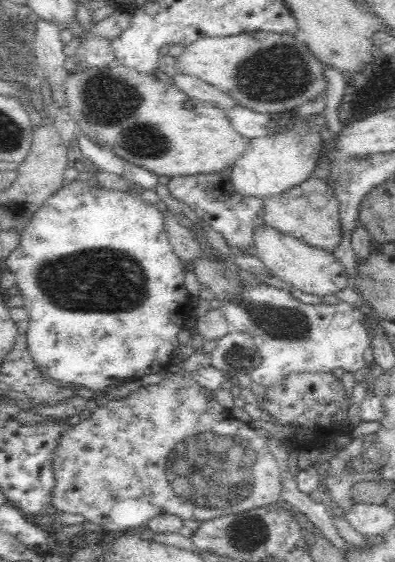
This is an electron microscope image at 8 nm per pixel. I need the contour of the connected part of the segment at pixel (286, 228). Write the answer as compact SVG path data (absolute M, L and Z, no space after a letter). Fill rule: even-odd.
M312 175L278 194L264 197L263 223L289 234L311 247L331 252L340 240L340 203L335 197L333 187L323 179Z

